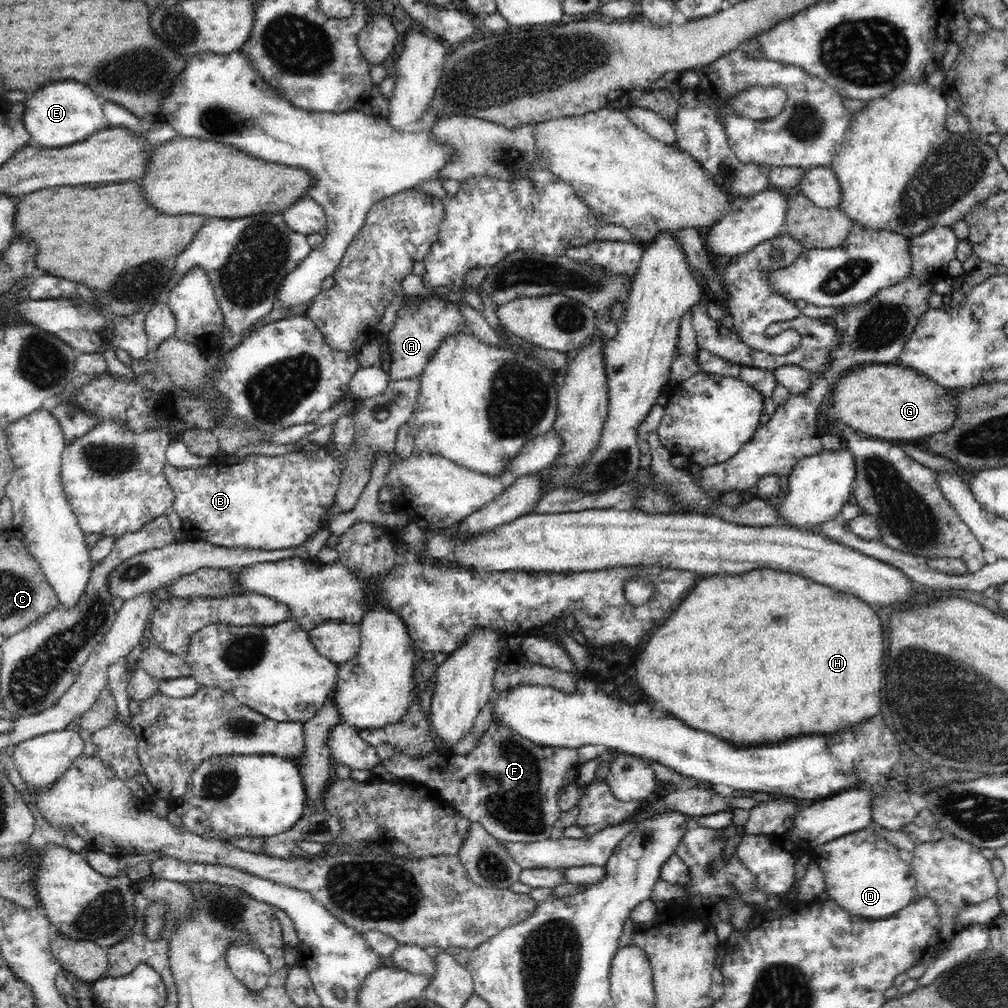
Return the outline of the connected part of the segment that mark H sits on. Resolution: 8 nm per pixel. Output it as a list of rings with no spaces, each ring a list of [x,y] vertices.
[[[757,567],[744,574],[709,575],[696,581],[693,588],[671,612],[666,620],[653,630],[646,649],[634,664],[633,681],[640,690],[657,702],[660,708],[679,718],[686,726],[694,730],[704,730],[715,734],[716,738],[739,743],[740,747],[756,747],[757,743],[782,742],[786,738],[796,738],[802,734],[836,734],[853,723],[864,722],[880,712],[880,684],[882,672],[880,664],[884,658],[884,628],[880,618],[857,596],[842,594],[820,582],[812,582],[800,574],[791,571],[772,570],[771,567]]]

